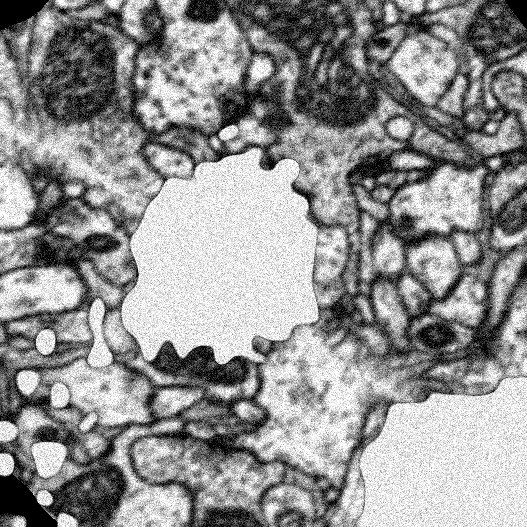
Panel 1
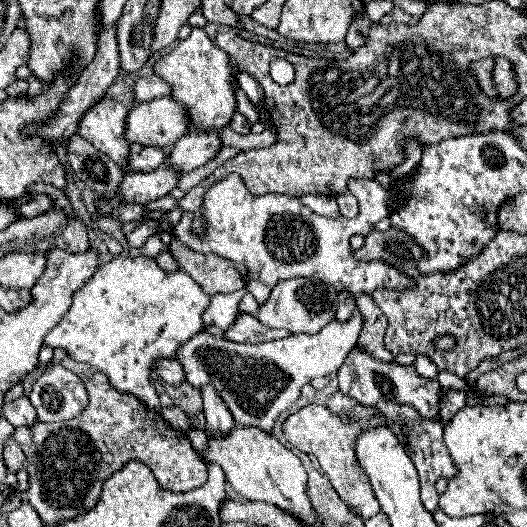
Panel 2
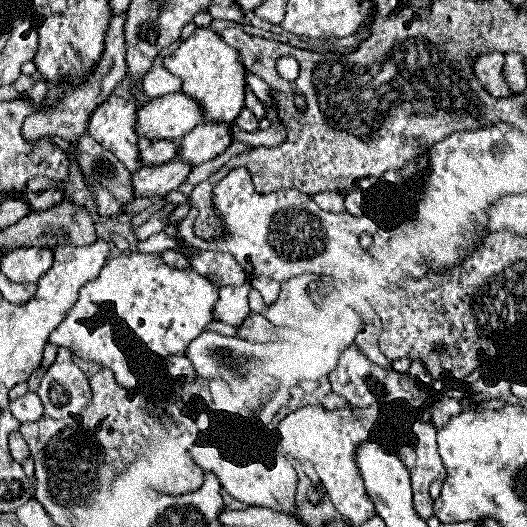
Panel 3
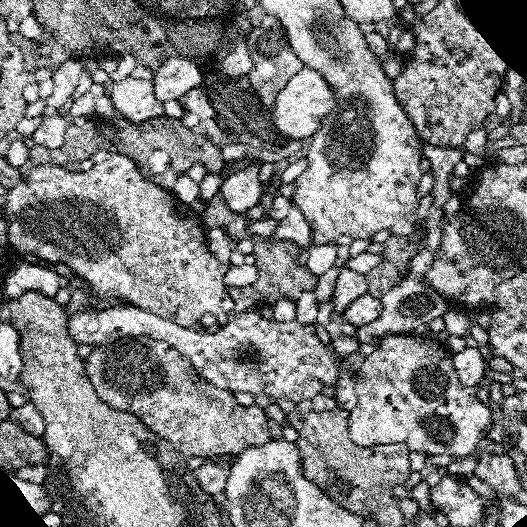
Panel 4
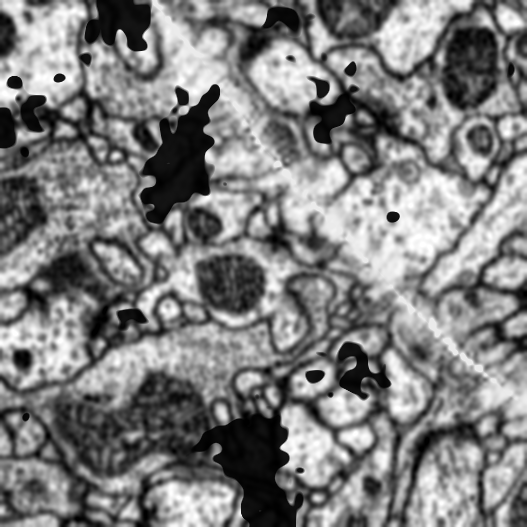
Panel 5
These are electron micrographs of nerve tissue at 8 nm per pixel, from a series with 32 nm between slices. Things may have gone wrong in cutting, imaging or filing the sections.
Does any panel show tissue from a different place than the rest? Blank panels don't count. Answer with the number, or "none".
4

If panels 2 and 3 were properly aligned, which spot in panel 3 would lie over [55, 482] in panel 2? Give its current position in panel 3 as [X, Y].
[61, 477]

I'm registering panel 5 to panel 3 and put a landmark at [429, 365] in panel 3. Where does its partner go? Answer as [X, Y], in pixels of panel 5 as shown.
[89, 157]

